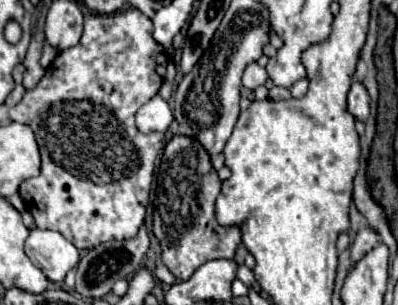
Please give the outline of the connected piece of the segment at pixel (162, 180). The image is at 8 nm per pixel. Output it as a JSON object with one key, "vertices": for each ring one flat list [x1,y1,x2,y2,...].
{"vertices":[[173,137,165,145,159,167,153,211,153,233,161,245,161,261,177,277,187,281,203,263,211,259,233,259,241,245,237,227,223,227,215,221,215,199,219,195,219,177,211,167,209,155,191,137]]}

